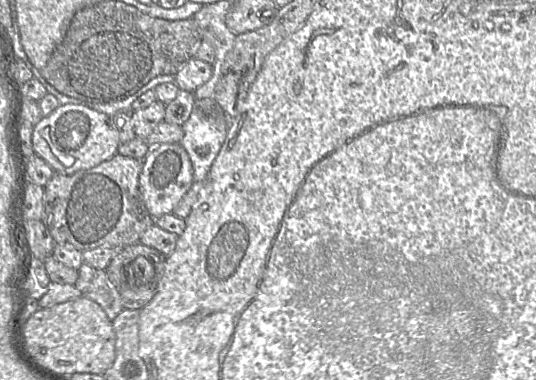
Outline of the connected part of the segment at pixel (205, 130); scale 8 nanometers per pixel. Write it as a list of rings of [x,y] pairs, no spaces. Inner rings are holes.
[[[195,105],[188,120],[181,125],[184,136],[181,145],[186,150],[193,166],[193,180],[203,182],[207,178],[212,163],[217,157],[228,133],[229,121],[223,116],[207,116]]]

